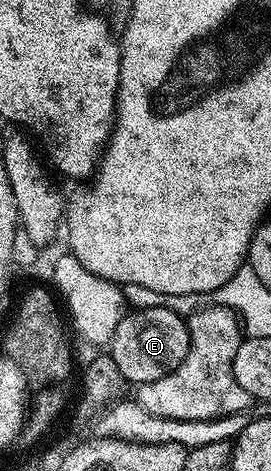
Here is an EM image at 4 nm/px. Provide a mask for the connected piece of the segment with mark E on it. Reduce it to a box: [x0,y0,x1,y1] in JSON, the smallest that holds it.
[109,304,191,386]

